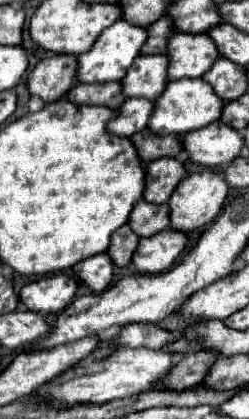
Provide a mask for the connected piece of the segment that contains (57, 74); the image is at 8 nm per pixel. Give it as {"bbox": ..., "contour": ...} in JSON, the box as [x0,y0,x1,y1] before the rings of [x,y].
{"bbox":[27,55,75,103],"contour":[[[49,55],[41,59],[27,77],[29,95],[41,97],[45,103],[53,103],[67,95],[75,79],[75,63],[73,55]]]}

